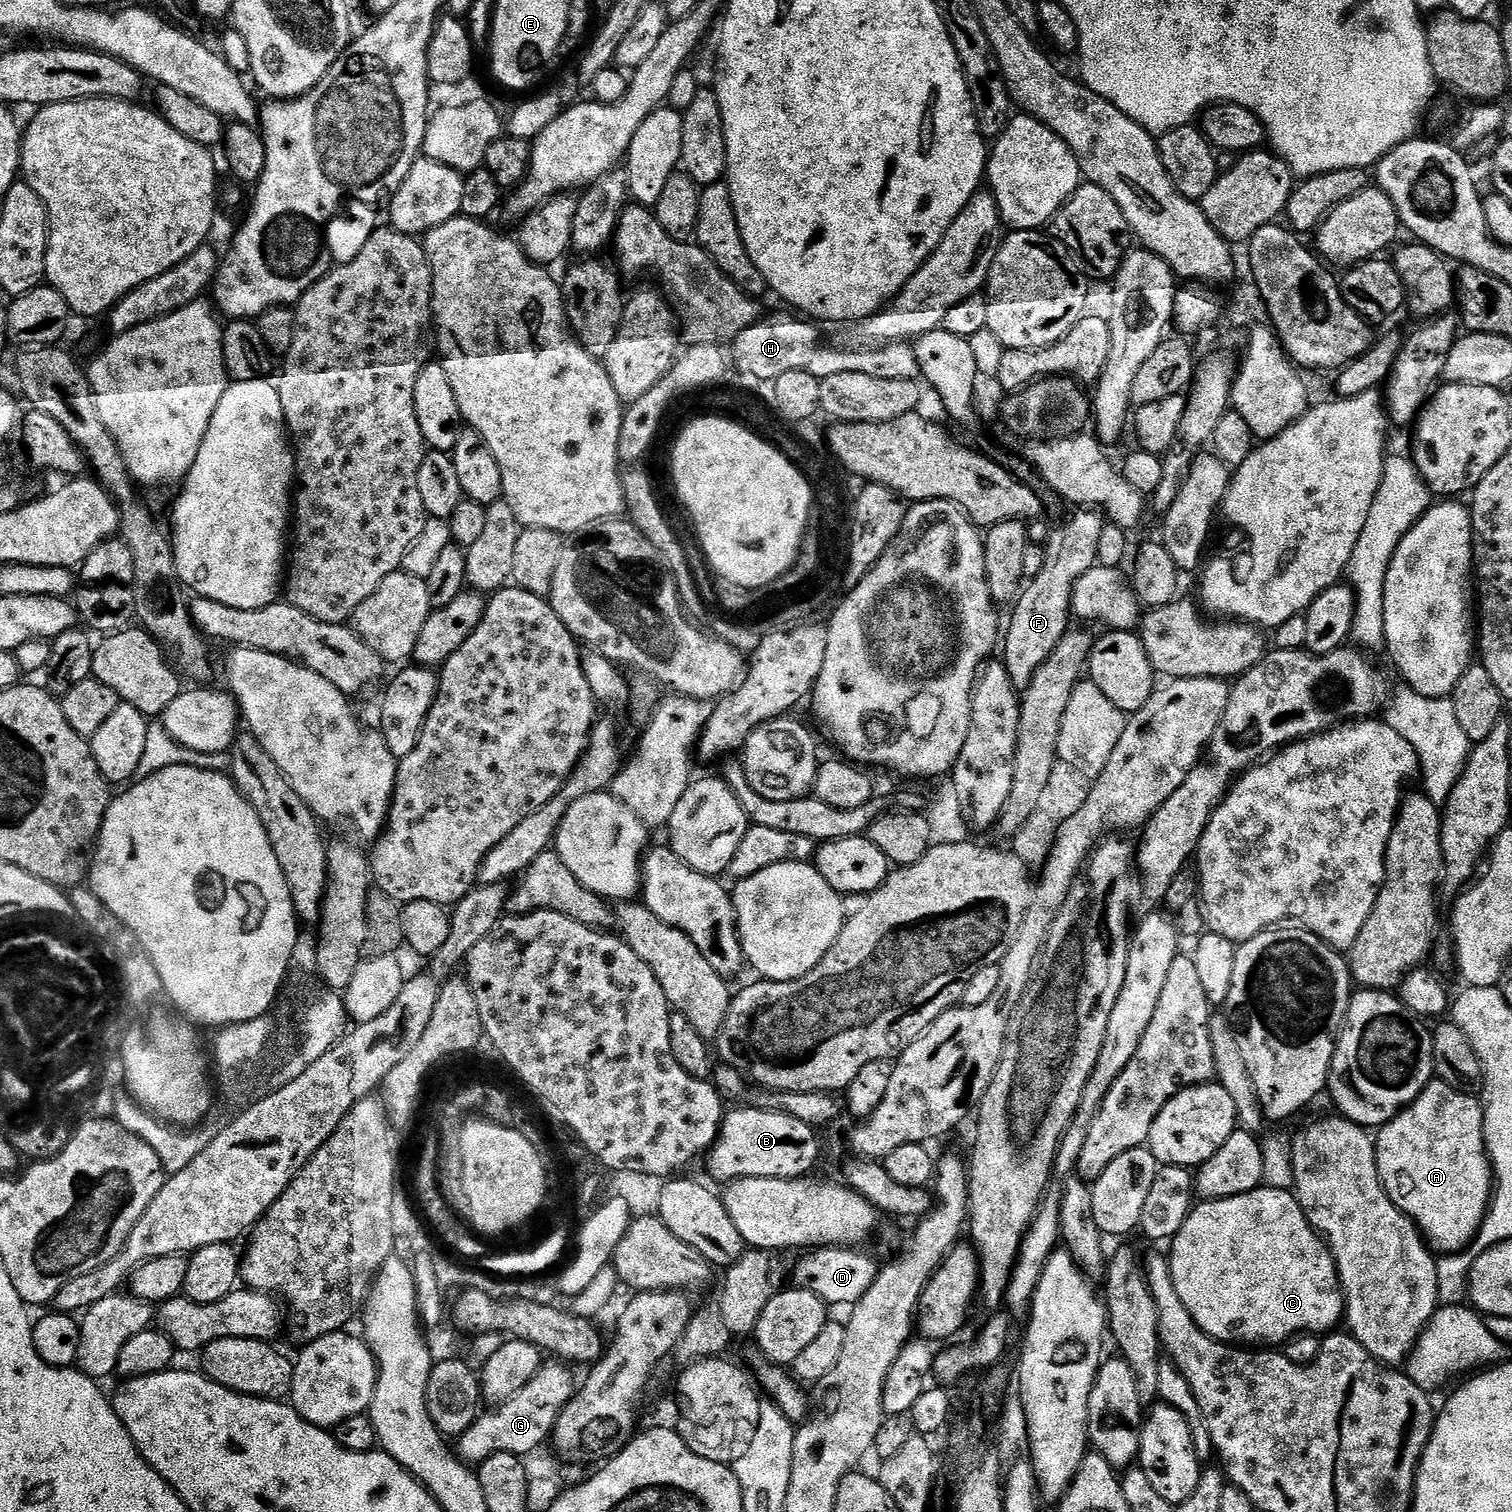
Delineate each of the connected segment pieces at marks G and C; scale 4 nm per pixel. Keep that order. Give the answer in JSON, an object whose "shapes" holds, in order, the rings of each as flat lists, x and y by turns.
{"shapes":[[[552,1358,549,1361,549,1364,548,1361,541,1363,534,1378,530,1378,530,1382,526,1382,518,1394,491,1410,481,1411,475,1422,459,1437,458,1455,461,1460,476,1466,488,1456,499,1452,523,1457,530,1450,547,1445,552,1440,552,1431,556,1428,562,1410,572,1401,574,1384,572,1388,572,1376,559,1359]],[[1261,1186,1250,1190,1246,1194,1238,1194,1234,1198,1221,1200,1206,1200,1197,1203,1192,1213,1186,1218,1182,1230,1170,1242,1170,1255,1168,1265,1174,1278,1174,1290,1178,1290,1178,1298,1186,1310,1190,1310,1190,1318,1198,1322,1198,1326,1208,1336,1216,1340,1223,1340,1225,1344,1233,1346,1280,1346,1301,1334,1328,1334,1333,1331,1336,1323,1345,1319,1344,1294,1340,1291,1340,1275,1336,1273,1336,1263,1332,1252,1323,1238,1310,1226,1306,1214,1295,1195,1289,1189,1274,1189]]]}

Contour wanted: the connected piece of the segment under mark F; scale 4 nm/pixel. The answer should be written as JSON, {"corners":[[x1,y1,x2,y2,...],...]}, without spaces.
{"corners":[[1076,510,1073,512,1076,513,1053,534,1052,541,1047,542,1041,572,1034,577,1029,588,1027,585,1021,591,1011,609,1011,611,1013,610,1012,621,1009,624,1007,621,1006,631,1002,636,1002,652,1004,648,1002,663,1010,674,1013,684,1017,686,1027,686,1032,680,1033,674,1050,658,1050,654,1058,646,1060,639,1068,635,1070,631,1068,616,1070,618,1073,615,1072,592,1075,589,1076,580,1098,564,1098,542,1106,523,1105,517,1096,510]]}

